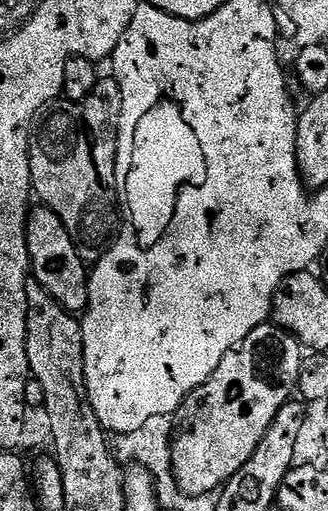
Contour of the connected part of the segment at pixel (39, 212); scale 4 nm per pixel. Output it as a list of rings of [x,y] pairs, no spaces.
[[[36,206],[27,216],[27,252],[31,258],[30,270],[34,282],[40,283],[65,310],[72,313],[86,312],[89,301],[88,264],[73,241],[71,231],[65,229],[61,217],[57,217],[57,213],[48,207]]]

